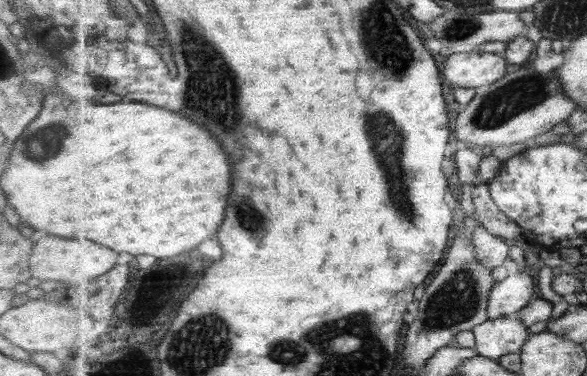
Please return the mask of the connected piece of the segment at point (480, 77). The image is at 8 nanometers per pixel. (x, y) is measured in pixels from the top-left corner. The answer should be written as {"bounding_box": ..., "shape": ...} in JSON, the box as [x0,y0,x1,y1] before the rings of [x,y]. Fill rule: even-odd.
{"bounding_box":[443,50,508,88],"shape":[[[474,50],[467,53],[444,54],[443,78],[453,88],[475,88],[498,82],[508,72],[508,61],[503,54]]]}

